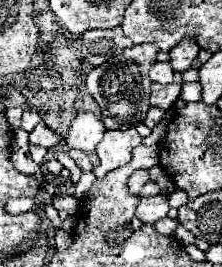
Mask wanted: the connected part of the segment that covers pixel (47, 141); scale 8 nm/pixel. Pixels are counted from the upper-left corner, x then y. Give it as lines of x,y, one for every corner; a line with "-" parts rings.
39,122
39,124
33,128
33,132
29,134
29,142
31,142
33,146
53,148
53,146
59,142
59,138
57,138
55,132
51,132
51,130
45,126
45,122

